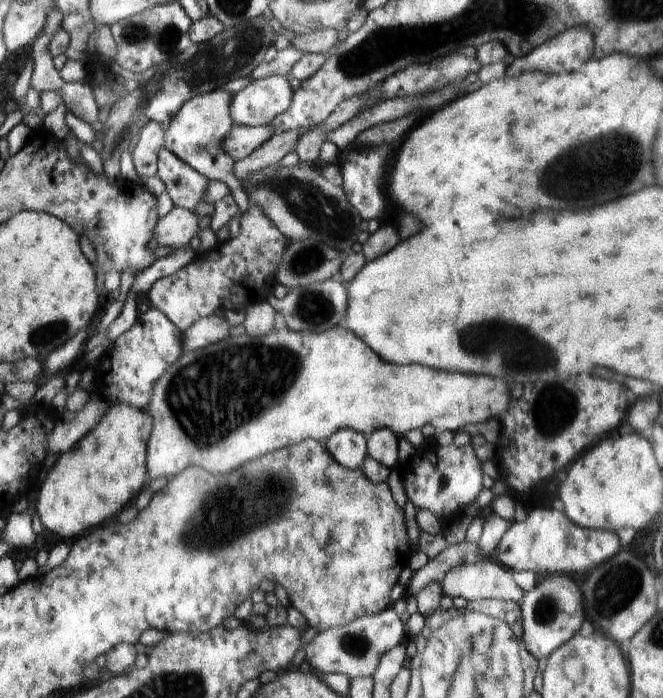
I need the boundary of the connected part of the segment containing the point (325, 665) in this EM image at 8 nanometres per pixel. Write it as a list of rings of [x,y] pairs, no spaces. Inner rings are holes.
[[[392,606],[380,611],[374,616],[361,616],[350,624],[330,628],[318,632],[312,641],[304,645],[305,659],[320,672],[340,673],[349,679],[373,676],[380,658],[400,642],[407,639],[407,628]]]

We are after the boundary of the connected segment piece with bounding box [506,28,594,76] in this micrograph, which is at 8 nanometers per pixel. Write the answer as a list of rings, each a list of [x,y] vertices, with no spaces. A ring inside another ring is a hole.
[[[568,28],[532,52],[515,57],[506,70],[506,76],[516,76],[524,70],[542,70],[554,74],[580,70],[580,66],[592,56],[592,48],[594,40],[587,28]]]

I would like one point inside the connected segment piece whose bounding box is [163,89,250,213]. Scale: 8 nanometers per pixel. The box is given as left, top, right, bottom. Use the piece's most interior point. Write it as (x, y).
(195, 135)

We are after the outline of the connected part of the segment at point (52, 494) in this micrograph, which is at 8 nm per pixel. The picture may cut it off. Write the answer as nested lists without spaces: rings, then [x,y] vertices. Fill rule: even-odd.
[[[124,402],[110,403],[109,409],[102,414],[90,434],[76,442],[72,450],[60,454],[58,462],[52,466],[45,481],[39,486],[35,512],[43,526],[54,534],[60,534],[62,538],[74,538],[118,514],[140,492],[146,480],[146,454],[152,427],[152,416],[146,410],[138,410]]]

